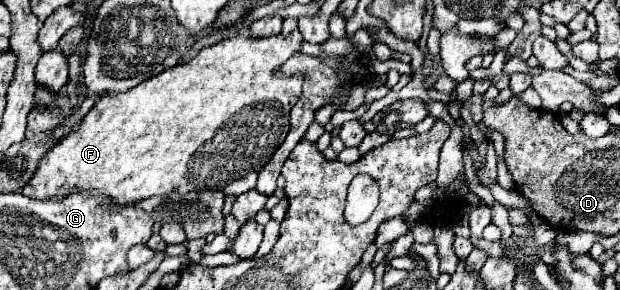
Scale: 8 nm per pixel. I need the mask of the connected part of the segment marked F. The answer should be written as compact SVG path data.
M297 28L285 38L269 36L251 40L245 36L229 36L219 44L203 48L189 62L177 64L137 84L129 92L105 92L81 120L79 128L61 138L41 158L37 172L21 192L29 198L61 200L71 192L97 190L111 200L109 204L101 204L101 208L119 212L151 196L223 190L249 172L259 172L285 140L289 132L289 112L301 96L303 84L301 74L277 78L273 72L299 50L301 40Z

